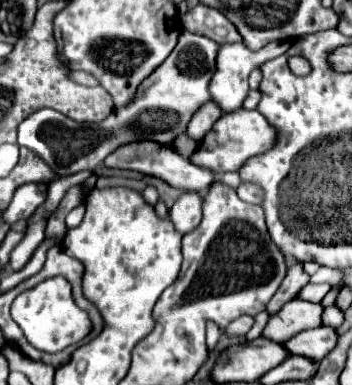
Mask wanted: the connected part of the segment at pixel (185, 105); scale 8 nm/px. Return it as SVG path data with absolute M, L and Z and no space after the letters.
M183 30L179 42L169 58L141 84L135 100L99 124L79 124L57 110L39 110L19 126L19 146L39 154L55 172L67 176L79 170L95 170L117 146L133 140L157 140L161 144L173 142L187 130L193 114L209 100L209 82L217 64L217 42Z

